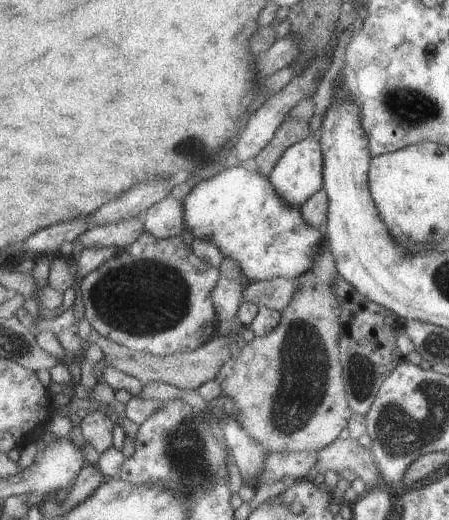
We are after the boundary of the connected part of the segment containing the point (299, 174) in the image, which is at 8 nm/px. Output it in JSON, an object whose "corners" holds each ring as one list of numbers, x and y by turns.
{"corners":[[309,135,307,140,287,150,287,154,271,175,271,182,277,188,277,192,297,208,303,208,317,192,321,192,326,187,326,152,320,135]]}

